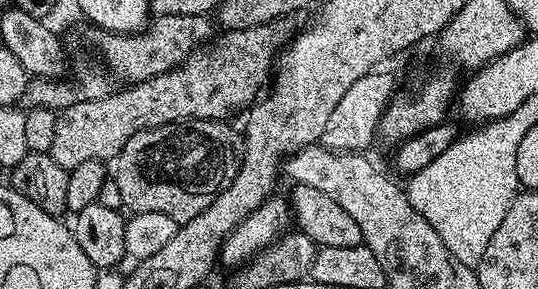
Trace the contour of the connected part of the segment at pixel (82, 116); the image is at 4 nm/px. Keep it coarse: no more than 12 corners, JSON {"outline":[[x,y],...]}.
{"outline":[[294,16],[58,110],[68,171],[142,129],[227,119],[264,92]]}

